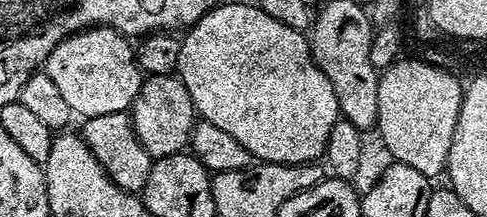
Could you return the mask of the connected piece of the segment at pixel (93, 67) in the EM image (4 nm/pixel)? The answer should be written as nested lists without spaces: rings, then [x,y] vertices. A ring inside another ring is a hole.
[[[104,27],[82,29],[62,39],[45,60],[43,72],[51,75],[67,107],[81,119],[126,112],[139,95],[143,80],[130,38]]]

